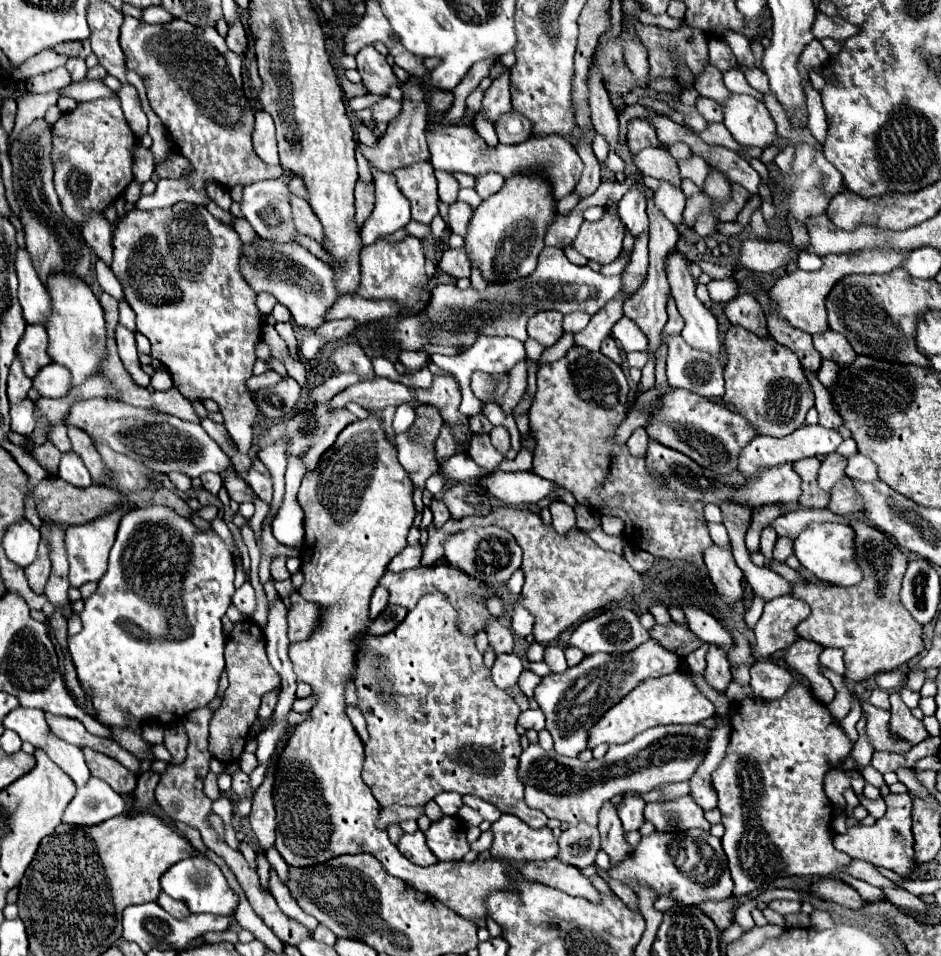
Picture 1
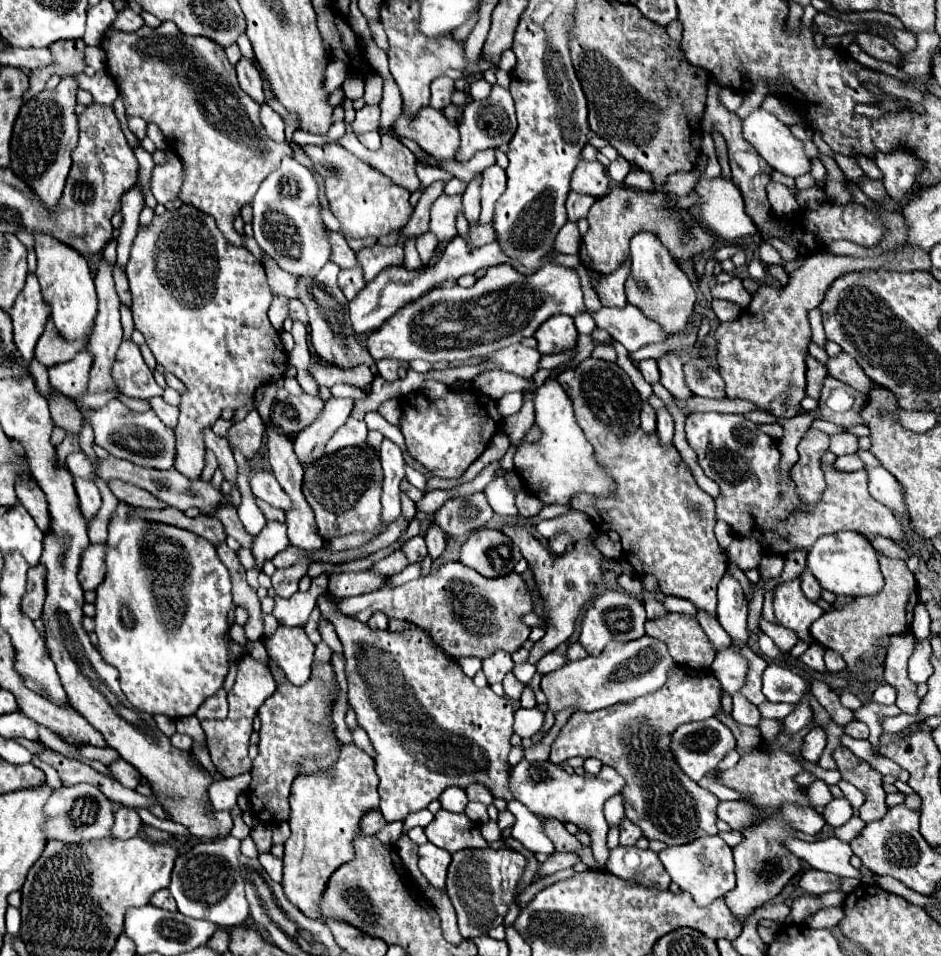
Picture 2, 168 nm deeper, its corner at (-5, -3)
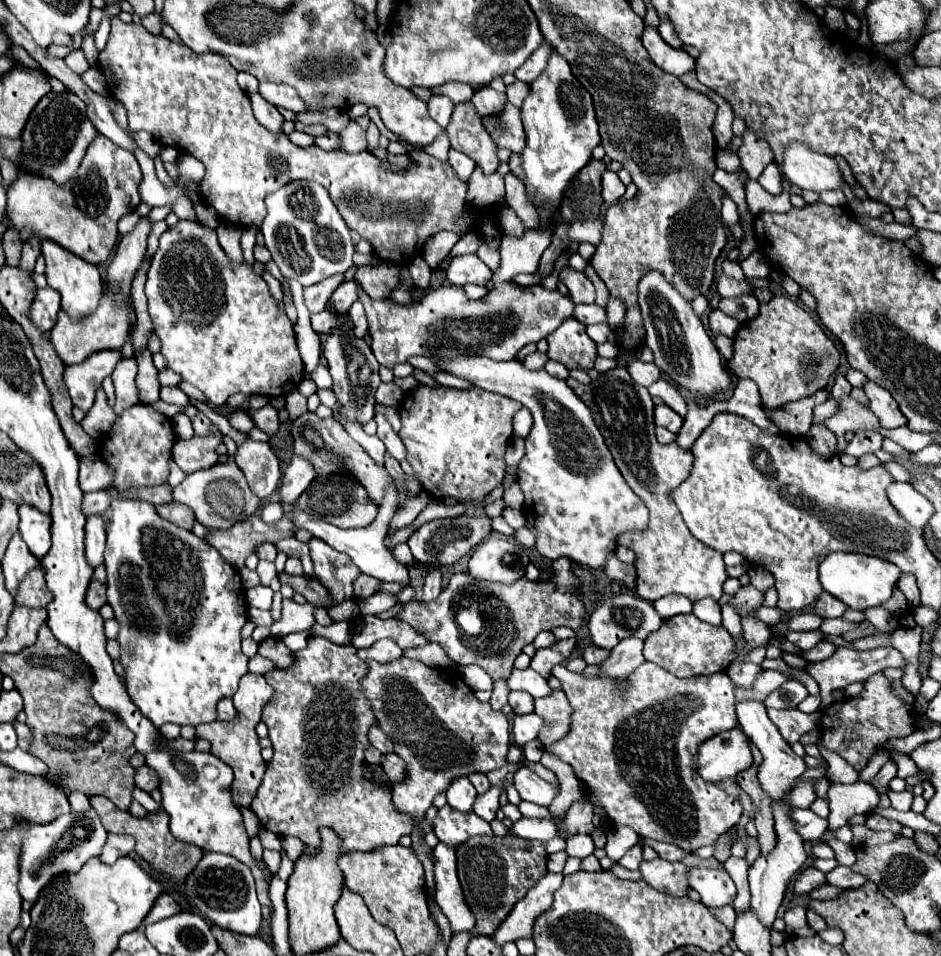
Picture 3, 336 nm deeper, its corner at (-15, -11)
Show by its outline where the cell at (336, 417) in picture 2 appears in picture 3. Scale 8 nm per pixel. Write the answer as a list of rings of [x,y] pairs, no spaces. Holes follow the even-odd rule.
[[[293,455],[291,463],[287,465],[283,479],[281,479],[281,499],[283,501],[297,501],[299,495],[311,485],[315,479],[315,467],[309,459],[301,455]]]

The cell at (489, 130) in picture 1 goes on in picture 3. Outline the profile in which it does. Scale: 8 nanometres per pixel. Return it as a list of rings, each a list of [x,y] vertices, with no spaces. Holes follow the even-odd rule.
[[[513,173],[505,177],[505,187],[507,187],[507,205],[513,207],[513,211],[521,217],[527,229],[535,229],[539,223],[535,207],[529,203],[525,195],[525,185],[521,179],[517,179]]]

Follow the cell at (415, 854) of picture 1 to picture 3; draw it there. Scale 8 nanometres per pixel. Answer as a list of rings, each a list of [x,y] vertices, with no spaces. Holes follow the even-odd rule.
[[[439,843],[433,849],[435,857],[435,899],[451,923],[453,933],[469,931],[475,925],[475,917],[469,911],[463,891],[457,879],[457,859],[455,849]]]

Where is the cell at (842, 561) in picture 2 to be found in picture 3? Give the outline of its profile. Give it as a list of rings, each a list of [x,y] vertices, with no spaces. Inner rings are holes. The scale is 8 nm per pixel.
[[[835,551],[827,555],[827,559],[823,559],[819,567],[819,581],[823,589],[833,597],[837,597],[839,601],[843,601],[847,607],[859,611],[867,607],[883,605],[891,597],[899,575],[901,571],[893,563],[887,563],[885,559],[869,557],[861,553],[845,553],[845,551]]]

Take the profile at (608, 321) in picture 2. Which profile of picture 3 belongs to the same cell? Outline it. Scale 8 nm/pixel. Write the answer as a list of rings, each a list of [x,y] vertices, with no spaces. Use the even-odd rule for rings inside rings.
[[[577,305],[573,317],[579,319],[581,323],[585,323],[585,325],[607,323],[607,311],[599,305]]]

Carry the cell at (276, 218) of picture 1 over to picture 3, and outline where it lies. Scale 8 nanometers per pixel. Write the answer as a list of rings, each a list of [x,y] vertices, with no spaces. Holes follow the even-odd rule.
[[[291,181],[267,195],[265,205],[267,217],[261,225],[261,231],[265,235],[265,247],[271,251],[273,261],[279,265],[283,277],[295,279],[303,287],[309,287],[321,283],[323,279],[335,273],[345,273],[349,267],[353,267],[355,251],[353,241],[349,237],[349,227],[339,215],[333,201],[329,199],[327,189],[323,189],[323,185],[305,185],[299,181]],[[293,201],[297,203],[297,207],[291,205]]]

